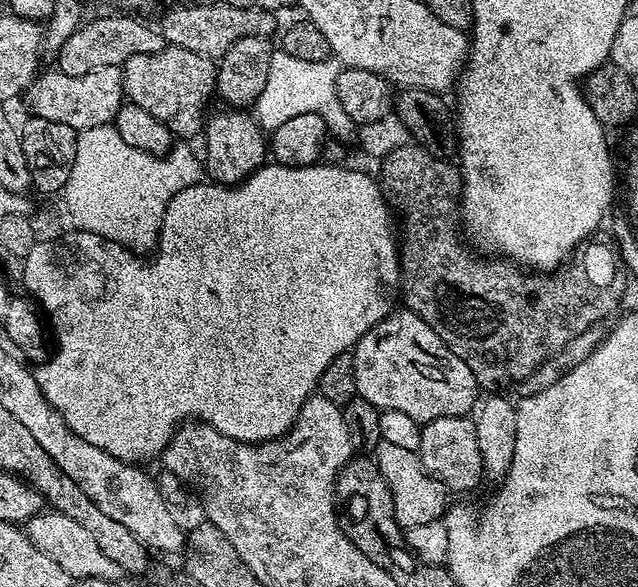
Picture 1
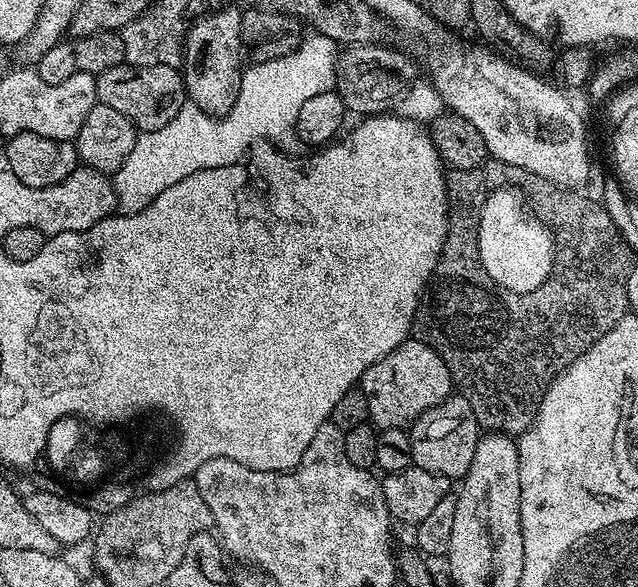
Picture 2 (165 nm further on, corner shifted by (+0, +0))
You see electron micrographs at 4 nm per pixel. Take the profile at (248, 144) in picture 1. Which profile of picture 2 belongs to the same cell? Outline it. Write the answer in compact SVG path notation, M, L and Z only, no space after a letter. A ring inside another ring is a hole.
M221 7L219 12L210 12L206 16L201 16L199 20L191 21L187 25L184 33L182 45L182 75L184 78L184 90L187 99L191 103L198 105L203 112L209 116L224 117L231 110L236 101L236 95L240 89L240 78L242 75L242 63L240 64L240 13L241 9Z

